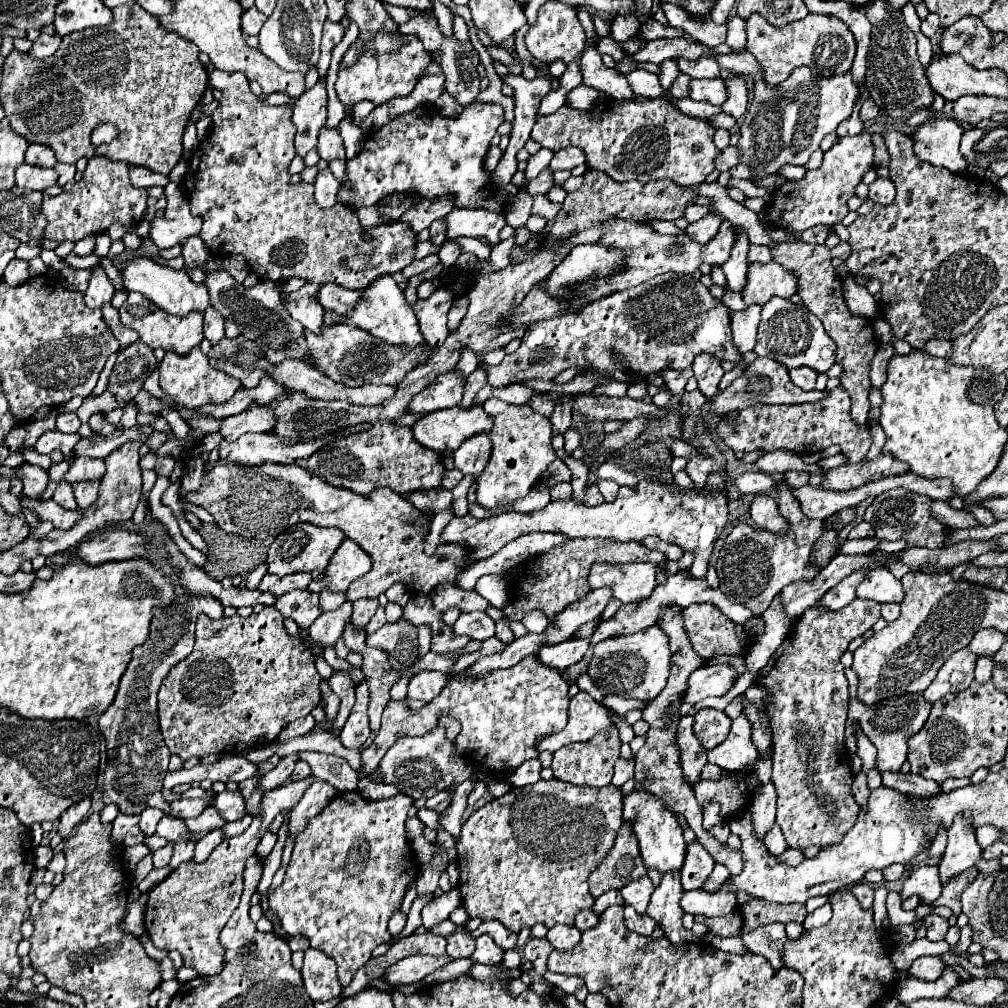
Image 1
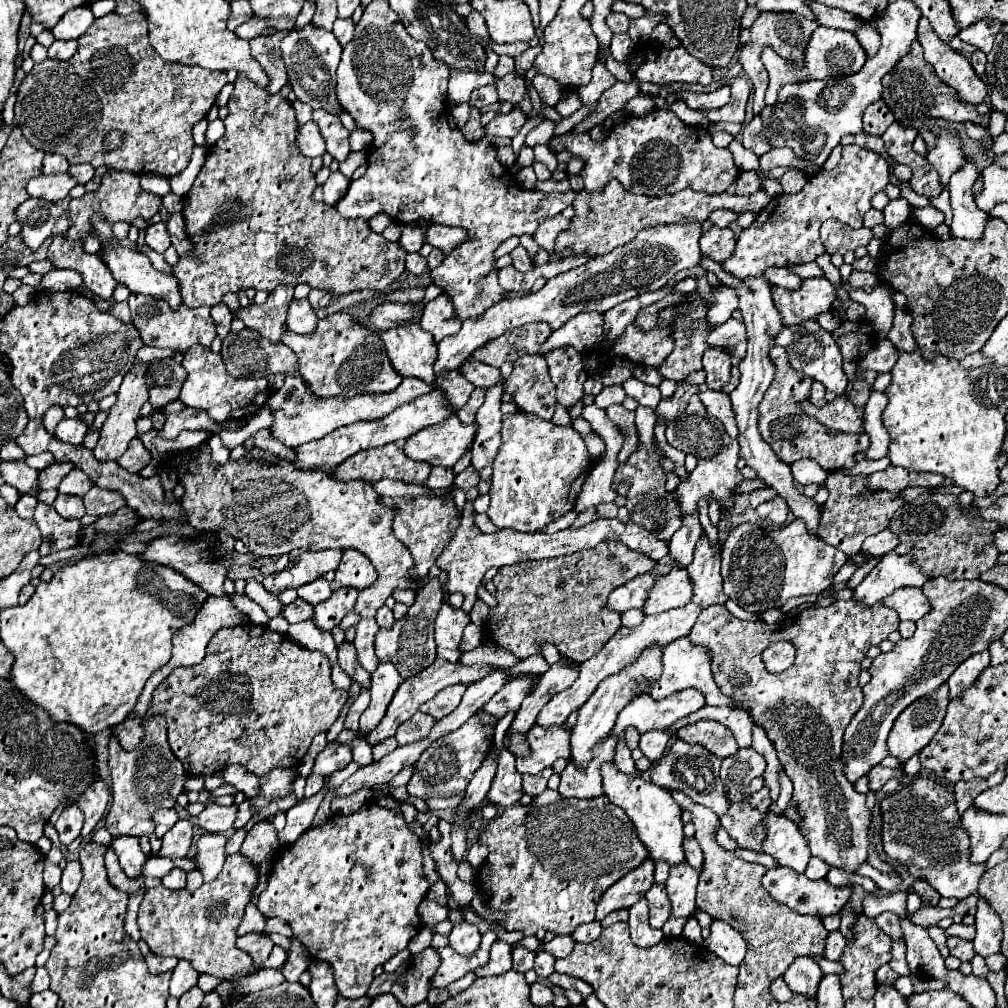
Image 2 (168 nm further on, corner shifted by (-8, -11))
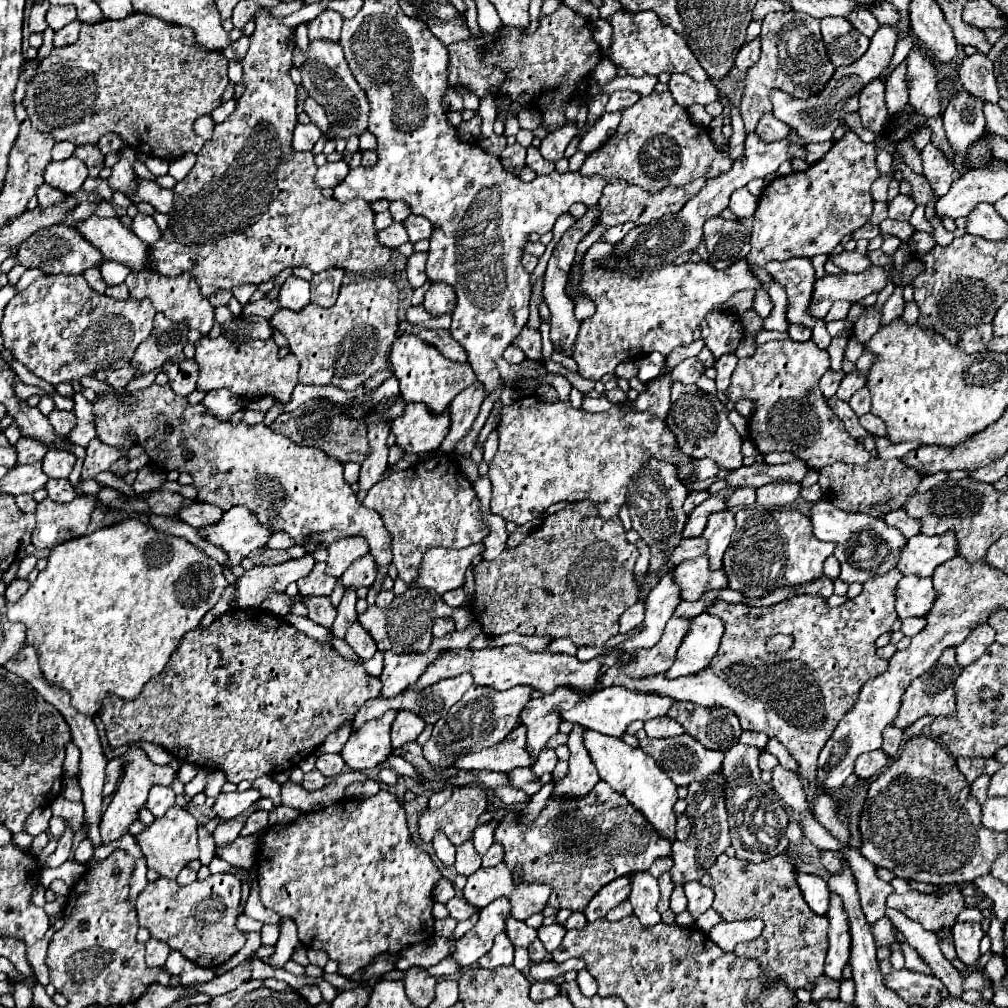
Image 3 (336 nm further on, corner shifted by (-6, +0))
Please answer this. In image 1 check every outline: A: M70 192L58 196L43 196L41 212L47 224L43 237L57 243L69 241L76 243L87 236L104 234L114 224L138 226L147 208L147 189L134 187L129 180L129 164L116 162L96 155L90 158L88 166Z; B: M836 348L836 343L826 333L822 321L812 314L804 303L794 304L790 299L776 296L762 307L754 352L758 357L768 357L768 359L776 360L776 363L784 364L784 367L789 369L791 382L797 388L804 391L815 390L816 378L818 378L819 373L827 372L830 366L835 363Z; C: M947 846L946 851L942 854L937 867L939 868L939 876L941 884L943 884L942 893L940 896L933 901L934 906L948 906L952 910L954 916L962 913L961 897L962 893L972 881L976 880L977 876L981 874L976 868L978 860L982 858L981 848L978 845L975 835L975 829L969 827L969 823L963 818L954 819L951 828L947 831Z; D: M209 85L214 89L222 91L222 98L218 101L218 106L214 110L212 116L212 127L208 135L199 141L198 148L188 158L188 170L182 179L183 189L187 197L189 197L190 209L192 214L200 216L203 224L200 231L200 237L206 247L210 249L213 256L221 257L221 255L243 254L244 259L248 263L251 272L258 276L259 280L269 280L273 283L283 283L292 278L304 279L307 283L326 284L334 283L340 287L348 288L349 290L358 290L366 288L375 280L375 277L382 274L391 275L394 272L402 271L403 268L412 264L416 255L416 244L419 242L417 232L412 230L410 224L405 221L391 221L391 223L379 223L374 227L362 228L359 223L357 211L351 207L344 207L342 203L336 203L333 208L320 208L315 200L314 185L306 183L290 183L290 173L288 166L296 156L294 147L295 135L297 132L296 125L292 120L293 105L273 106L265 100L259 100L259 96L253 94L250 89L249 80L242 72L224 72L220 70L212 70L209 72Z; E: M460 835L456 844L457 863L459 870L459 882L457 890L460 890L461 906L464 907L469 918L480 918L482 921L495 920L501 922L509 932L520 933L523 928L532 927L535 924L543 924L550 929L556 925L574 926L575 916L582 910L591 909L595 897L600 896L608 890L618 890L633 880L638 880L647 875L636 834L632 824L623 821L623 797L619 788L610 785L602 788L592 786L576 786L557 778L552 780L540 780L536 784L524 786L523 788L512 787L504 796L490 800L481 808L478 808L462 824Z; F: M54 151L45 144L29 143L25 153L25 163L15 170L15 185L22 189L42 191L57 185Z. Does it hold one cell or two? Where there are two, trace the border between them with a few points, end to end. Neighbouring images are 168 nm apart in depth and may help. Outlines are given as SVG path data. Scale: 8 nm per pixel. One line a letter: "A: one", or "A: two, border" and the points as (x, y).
A: one
B: two, border (789, 369), (803, 365), (813, 368), (818, 373)
C: two, border (975, 867), (970, 867), (943, 885)
D: one
E: two, border (623, 821), (617, 830), (610, 849), (587, 876), (588, 890), (594, 897)
F: two, border (24, 163), (39, 167), (53, 168)

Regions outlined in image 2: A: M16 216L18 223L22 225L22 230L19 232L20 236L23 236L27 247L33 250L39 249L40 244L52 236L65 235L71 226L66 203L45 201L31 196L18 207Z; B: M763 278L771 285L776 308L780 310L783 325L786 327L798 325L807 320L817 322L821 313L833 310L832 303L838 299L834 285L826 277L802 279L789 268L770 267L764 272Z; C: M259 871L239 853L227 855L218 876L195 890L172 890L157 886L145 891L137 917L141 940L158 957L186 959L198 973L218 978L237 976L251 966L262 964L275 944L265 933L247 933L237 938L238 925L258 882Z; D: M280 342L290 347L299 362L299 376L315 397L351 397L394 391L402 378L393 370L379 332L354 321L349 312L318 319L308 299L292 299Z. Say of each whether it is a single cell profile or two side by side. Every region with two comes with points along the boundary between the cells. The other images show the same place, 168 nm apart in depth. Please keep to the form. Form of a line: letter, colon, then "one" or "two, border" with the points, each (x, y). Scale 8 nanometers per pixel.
A: one
B: two, border (803, 280), (801, 287), (796, 290), (785, 289), (777, 285), (772, 287)
C: two, border (237, 938), (235, 944), (251, 958), (253, 965)
D: two, border (319, 319), (314, 329), (306, 334), (298, 334), (286, 328)

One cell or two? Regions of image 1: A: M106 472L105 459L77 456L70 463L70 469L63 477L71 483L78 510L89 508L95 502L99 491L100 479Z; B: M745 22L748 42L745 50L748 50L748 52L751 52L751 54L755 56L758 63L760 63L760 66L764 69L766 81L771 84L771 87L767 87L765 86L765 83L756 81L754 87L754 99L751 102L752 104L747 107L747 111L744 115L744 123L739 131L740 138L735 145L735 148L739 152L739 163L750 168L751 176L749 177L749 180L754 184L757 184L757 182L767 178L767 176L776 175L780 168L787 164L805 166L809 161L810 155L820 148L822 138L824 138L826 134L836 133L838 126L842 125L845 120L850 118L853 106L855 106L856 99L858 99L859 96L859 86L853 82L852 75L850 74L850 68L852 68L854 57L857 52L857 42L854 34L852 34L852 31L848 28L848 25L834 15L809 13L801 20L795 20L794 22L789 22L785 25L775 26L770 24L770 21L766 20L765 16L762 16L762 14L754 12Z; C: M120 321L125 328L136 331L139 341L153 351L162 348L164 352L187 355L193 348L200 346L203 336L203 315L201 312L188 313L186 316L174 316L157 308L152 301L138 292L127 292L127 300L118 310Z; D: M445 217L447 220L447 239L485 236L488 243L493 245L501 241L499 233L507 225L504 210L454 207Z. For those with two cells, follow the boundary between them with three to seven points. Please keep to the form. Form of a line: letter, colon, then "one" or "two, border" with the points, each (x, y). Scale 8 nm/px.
A: two, border (98, 481), (81, 480), (71, 483)
B: two, border (849, 71), (826, 77), (813, 75), (805, 66), (801, 66), (778, 84), (771, 86)
C: one
D: one

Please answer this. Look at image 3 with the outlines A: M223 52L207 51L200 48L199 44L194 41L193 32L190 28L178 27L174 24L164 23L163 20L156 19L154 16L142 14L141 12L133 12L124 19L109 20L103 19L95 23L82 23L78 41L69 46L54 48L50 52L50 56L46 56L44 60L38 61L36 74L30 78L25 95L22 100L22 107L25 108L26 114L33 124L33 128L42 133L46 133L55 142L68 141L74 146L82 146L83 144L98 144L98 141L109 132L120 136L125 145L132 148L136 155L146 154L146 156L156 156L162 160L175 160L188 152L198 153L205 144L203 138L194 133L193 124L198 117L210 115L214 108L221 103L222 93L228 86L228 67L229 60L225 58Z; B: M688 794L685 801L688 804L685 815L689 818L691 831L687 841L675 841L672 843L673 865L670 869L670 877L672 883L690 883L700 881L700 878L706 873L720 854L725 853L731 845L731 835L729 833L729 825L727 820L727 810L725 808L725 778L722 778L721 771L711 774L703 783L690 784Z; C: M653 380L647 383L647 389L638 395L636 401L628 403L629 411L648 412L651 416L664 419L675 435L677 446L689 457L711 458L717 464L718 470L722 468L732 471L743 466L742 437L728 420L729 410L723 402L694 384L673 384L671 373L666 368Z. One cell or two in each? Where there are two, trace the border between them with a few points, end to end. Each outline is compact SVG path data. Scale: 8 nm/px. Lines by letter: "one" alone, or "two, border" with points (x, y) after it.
A: one
B: one
C: two, border (673, 384), (670, 389), (670, 407), (665, 421)

